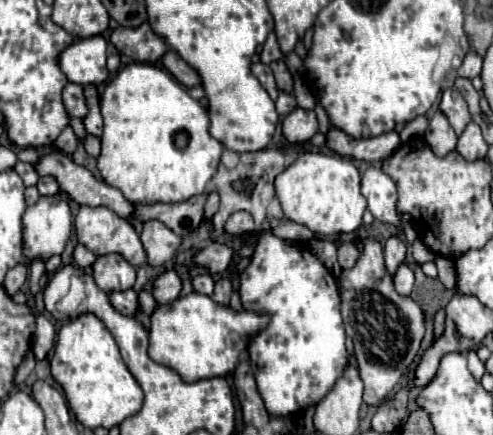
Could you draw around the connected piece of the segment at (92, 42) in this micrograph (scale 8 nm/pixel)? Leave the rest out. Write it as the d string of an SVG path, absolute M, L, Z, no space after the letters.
M100 35L74 39L58 53L58 65L70 83L100 85L108 79L106 41Z

